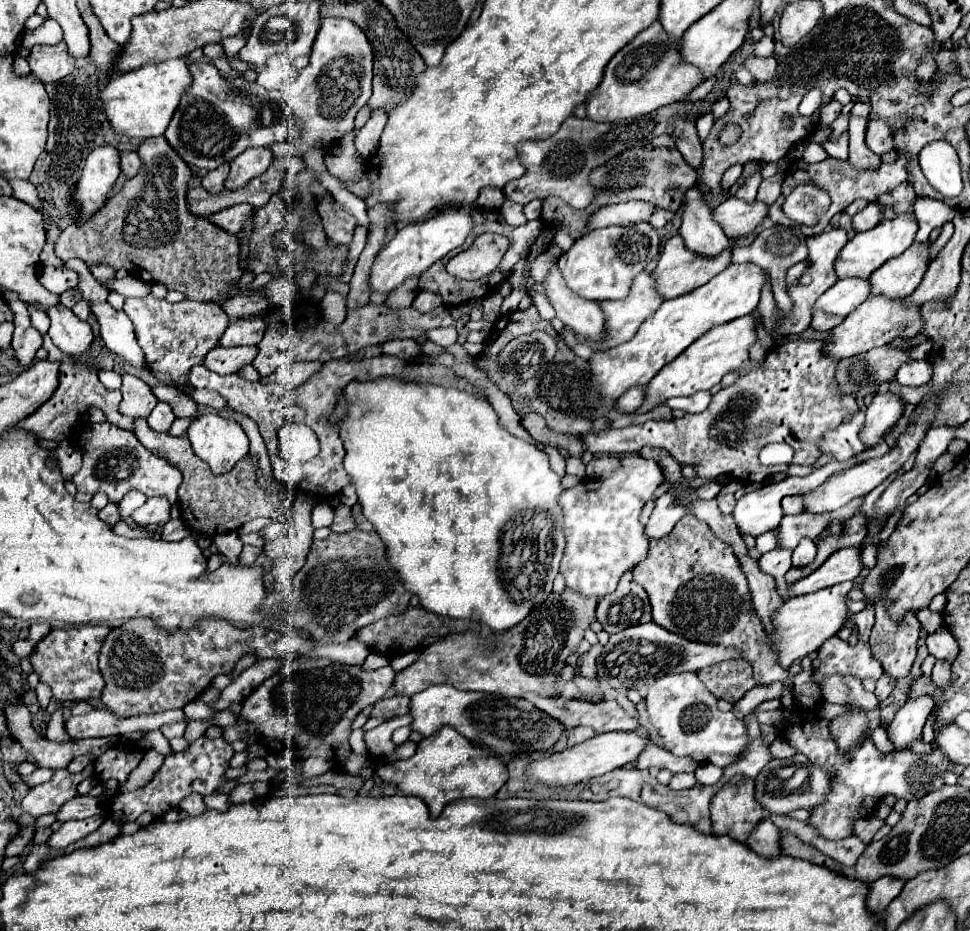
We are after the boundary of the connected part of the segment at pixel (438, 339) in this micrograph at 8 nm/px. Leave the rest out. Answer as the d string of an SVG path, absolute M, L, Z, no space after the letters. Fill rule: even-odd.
M451 325L447 329L431 329L431 331L427 331L427 337L431 341L435 341L437 345L441 345L443 349L447 349L449 345L453 345L457 341L458 333L455 331L455 325Z

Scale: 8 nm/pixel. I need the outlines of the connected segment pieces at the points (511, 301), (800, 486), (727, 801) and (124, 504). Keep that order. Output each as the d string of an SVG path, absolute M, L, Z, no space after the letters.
M513 289L511 293L504 298L504 301L501 306L501 314L508 315L510 311L516 311L521 299L527 294L525 289Z
M854 458L847 461L831 461L831 463L827 463L825 467L813 471L813 473L807 475L807 477L787 477L787 479L783 479L783 481L779 481L779 483L769 483L769 485L763 485L761 489L755 489L755 491L751 491L751 493L745 493L745 495L737 501L737 505L735 505L733 513L731 513L731 515L733 515L733 521L735 521L737 529L739 529L739 533L759 537L759 535L763 535L763 533L767 533L767 531L777 529L777 527L779 527L779 521L781 521L781 517L783 517L783 513L781 513L781 499L783 499L785 495L803 495L803 491L811 491L811 489L819 487L819 483L827 481L835 471L849 469L859 463L860 462Z
M735 777L711 799L713 835L729 835L741 843L749 831L765 817L763 807L753 797L753 779Z
M139 491L127 493L127 495L123 497L123 501L119 503L119 513L121 513L121 517L129 517L129 515L131 515L131 509L141 507L145 501L147 501L147 497L145 497L143 493L139 493Z

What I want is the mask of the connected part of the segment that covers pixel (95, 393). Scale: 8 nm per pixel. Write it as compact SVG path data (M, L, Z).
M63 355L61 357L61 375L59 375L59 387L53 395L53 399L49 399L47 403L43 403L33 415L25 417L23 421L19 421L19 427L35 433L41 439L55 439L55 441L63 441L71 435L71 429L81 421L81 415L89 409L89 407L99 407L105 411L109 423L117 425L119 429L125 431L135 431L135 419L119 415L117 405L121 399L121 391L109 391L105 389L99 379L97 379L97 365L93 363L85 363L79 359L71 359L71 355Z

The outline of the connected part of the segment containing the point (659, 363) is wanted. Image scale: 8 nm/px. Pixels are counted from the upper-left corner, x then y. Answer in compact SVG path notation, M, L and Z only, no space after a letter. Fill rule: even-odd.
M753 263L729 265L703 287L693 289L683 297L663 301L659 309L643 321L631 341L609 351L595 351L589 359L589 369L593 375L595 389L603 397L603 405L615 405L615 401L631 387L647 385L651 377L655 377L667 363L679 357L693 341L697 341L709 329L749 315L759 303L759 293L763 285L765 275L761 267Z

